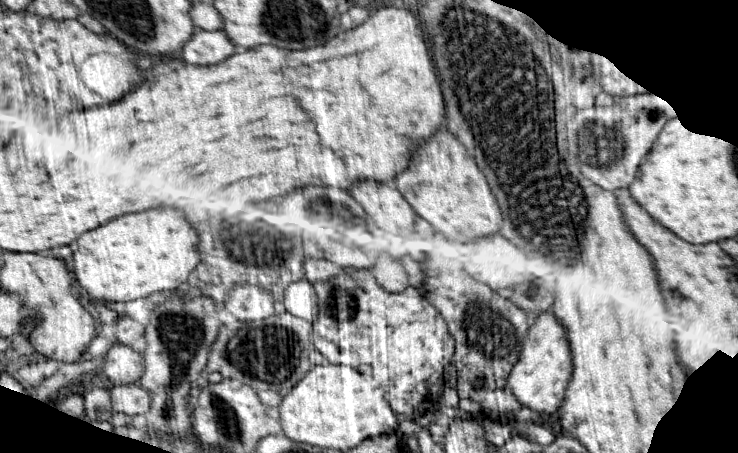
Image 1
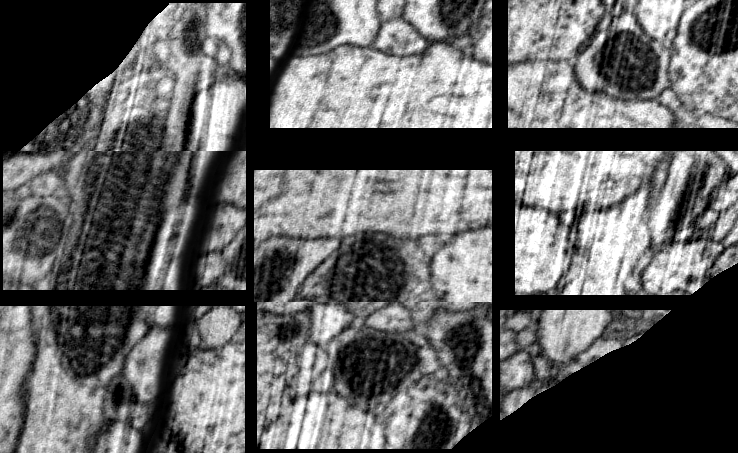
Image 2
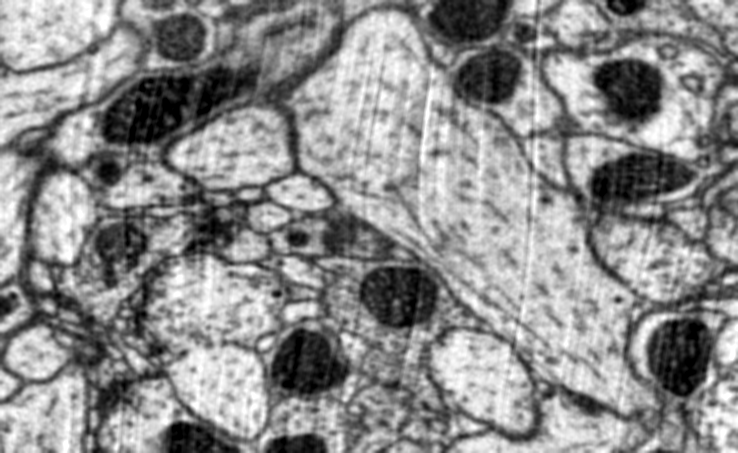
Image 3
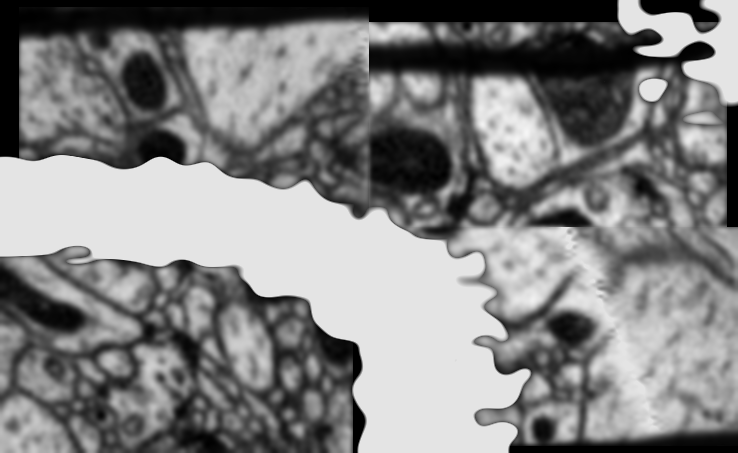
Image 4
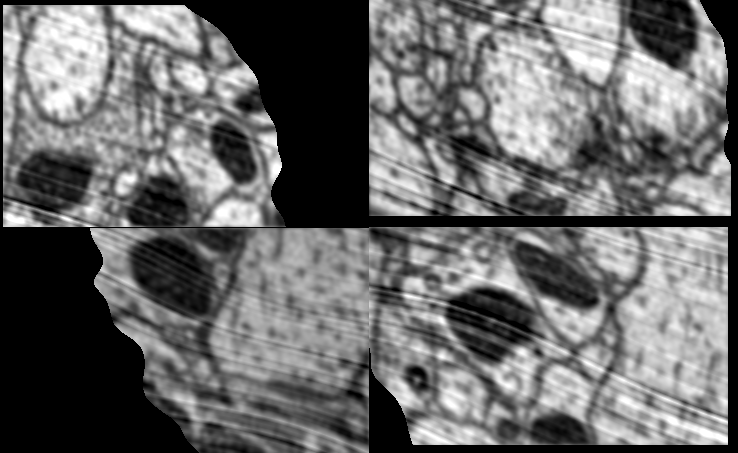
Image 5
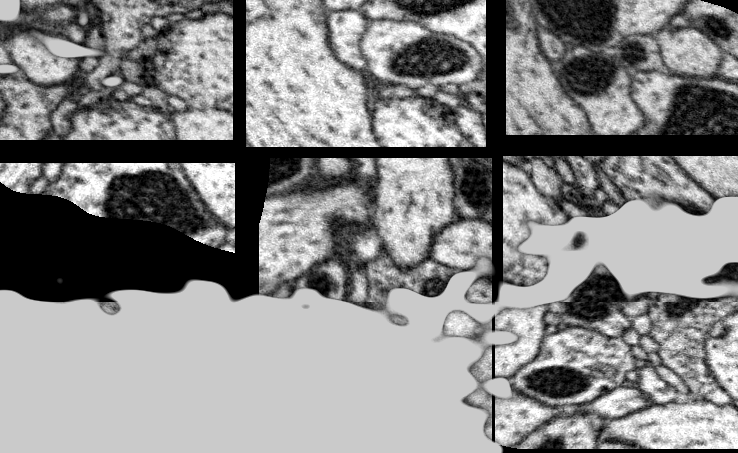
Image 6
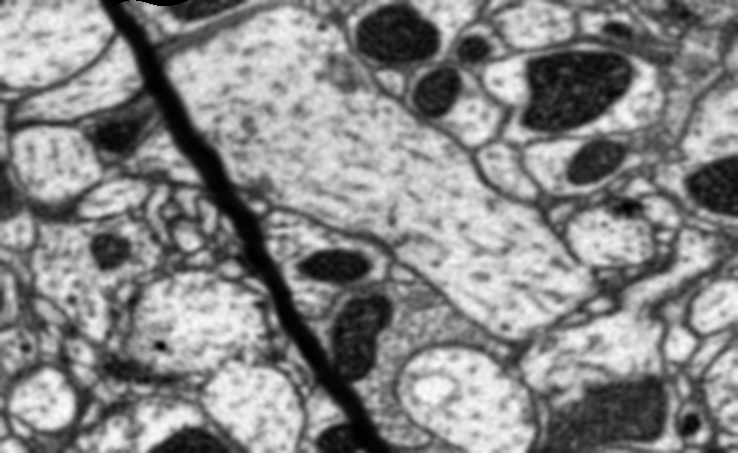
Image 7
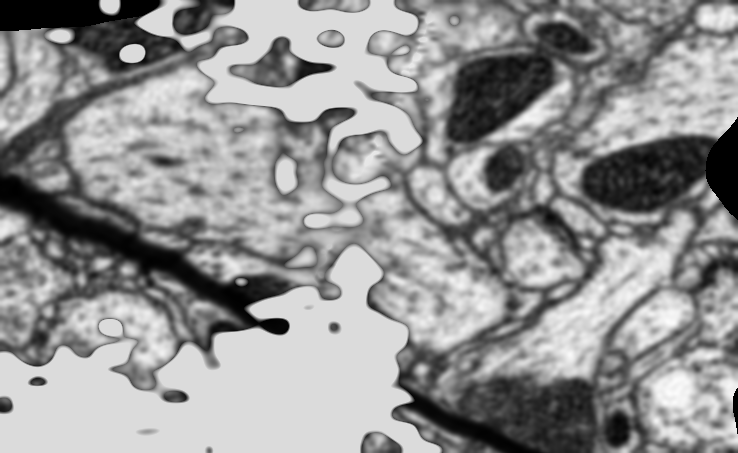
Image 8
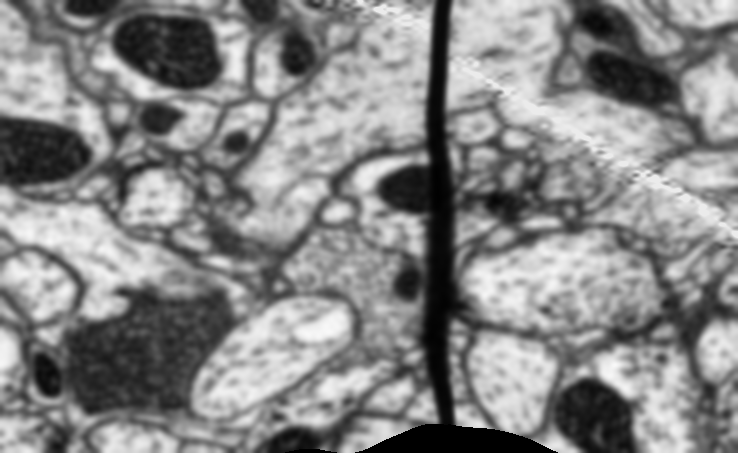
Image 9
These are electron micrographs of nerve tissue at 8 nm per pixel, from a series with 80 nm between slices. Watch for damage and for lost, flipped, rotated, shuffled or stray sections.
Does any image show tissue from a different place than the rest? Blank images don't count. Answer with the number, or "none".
4

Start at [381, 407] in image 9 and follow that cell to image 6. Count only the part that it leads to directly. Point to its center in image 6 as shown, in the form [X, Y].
[659, 391]

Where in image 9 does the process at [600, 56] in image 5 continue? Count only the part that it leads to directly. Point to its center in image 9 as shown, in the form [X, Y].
[509, 382]

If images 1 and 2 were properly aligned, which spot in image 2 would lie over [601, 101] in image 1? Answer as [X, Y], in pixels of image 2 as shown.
[24, 195]

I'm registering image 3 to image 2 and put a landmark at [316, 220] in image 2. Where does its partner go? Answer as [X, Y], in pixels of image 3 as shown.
[404, 227]

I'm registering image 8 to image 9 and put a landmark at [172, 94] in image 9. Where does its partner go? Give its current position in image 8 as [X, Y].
[483, 145]

